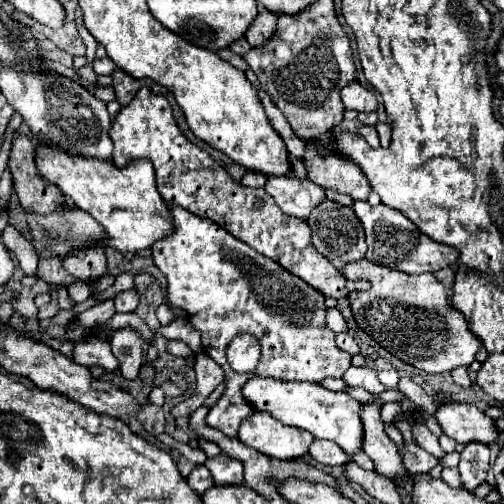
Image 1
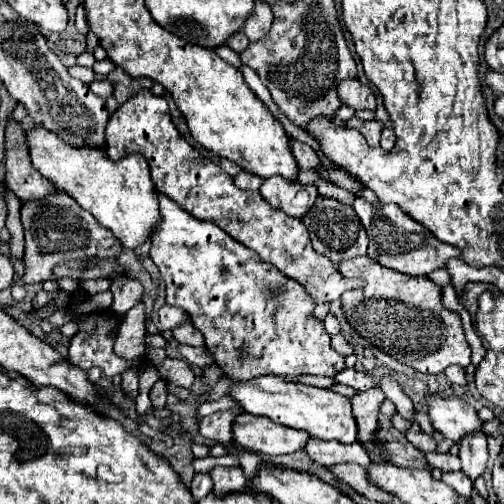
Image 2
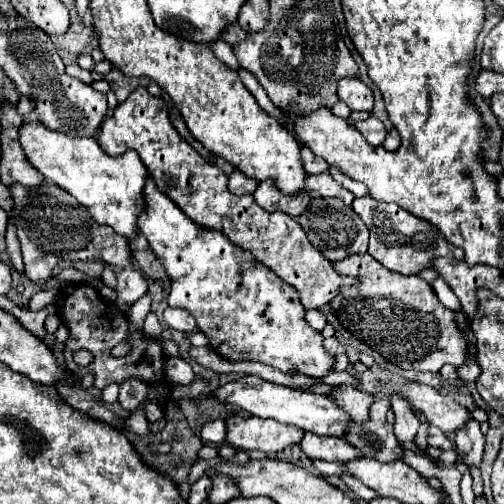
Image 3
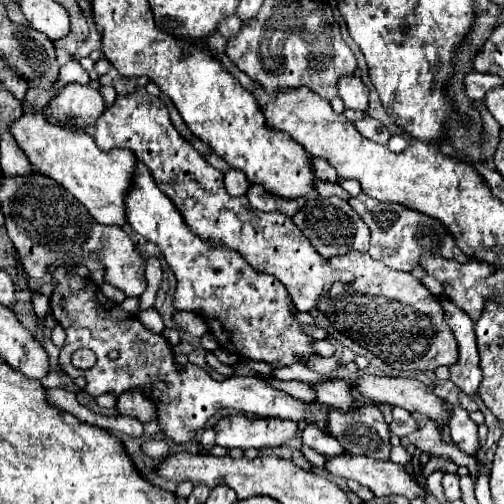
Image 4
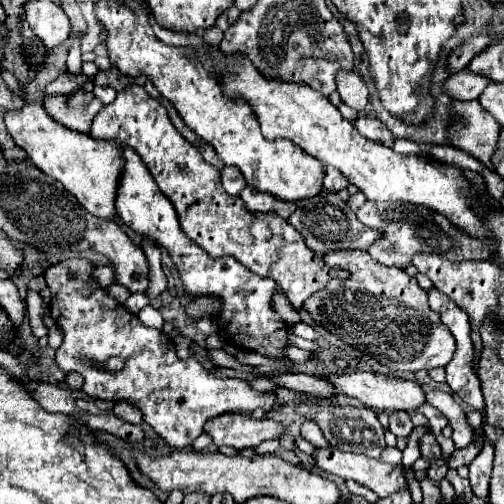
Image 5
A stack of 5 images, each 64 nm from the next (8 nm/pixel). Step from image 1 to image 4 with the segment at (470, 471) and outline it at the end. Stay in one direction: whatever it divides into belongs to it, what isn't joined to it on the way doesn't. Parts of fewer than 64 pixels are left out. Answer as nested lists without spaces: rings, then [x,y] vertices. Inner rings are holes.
[[[448,404],[448,408],[452,410],[452,420],[448,426],[450,426],[450,436],[452,436],[454,444],[468,456],[476,456],[478,448],[480,448],[478,424],[468,416],[468,412],[464,408],[452,406],[452,404]]]

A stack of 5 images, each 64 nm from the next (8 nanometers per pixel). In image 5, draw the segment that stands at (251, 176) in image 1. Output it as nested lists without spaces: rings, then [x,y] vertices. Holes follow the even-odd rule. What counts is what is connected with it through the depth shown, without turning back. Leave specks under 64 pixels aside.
[[[224,166],[224,168],[222,168],[222,186],[224,186],[224,190],[226,190],[228,194],[238,196],[238,192],[244,190],[246,180],[244,180],[244,176],[242,176],[242,172],[240,172],[238,168],[234,168],[234,166]]]

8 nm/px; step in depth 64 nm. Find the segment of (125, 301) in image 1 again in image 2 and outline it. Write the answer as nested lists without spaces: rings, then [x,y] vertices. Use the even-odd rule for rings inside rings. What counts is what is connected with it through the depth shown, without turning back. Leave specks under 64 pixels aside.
[[[118,276],[118,278],[114,278],[110,292],[114,296],[112,310],[116,314],[124,314],[124,312],[128,312],[130,308],[134,308],[140,302],[140,298],[142,298],[142,284],[132,280],[132,278],[128,278],[128,276],[122,276],[122,278]]]

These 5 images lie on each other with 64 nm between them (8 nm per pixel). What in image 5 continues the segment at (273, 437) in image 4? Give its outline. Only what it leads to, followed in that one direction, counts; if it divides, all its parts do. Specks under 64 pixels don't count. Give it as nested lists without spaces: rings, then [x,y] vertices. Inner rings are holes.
[[[226,412],[224,416],[208,420],[204,432],[212,436],[216,446],[232,446],[242,450],[254,448],[264,440],[280,438],[286,432],[286,426],[272,418],[252,418],[238,412]]]

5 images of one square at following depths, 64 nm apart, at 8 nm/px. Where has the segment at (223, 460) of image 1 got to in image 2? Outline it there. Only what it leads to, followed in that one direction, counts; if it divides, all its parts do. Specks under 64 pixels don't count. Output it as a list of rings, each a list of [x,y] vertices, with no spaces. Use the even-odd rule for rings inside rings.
[[[214,466],[210,476],[214,480],[216,494],[240,492],[246,488],[246,478],[244,478],[240,466]]]

